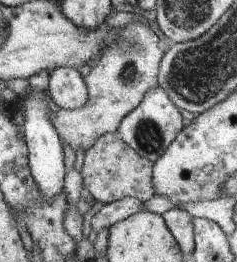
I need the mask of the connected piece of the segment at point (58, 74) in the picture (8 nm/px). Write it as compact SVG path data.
M60 66L52 70L46 92L63 109L77 109L88 103L87 82L78 68Z

